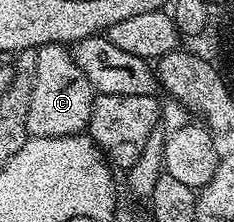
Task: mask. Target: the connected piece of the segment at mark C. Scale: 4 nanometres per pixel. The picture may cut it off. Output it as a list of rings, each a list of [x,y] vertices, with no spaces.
[[[43,44],[37,49],[35,90],[27,110],[30,137],[59,138],[80,136],[88,129],[95,91],[83,70],[76,64],[72,51],[63,44]]]

